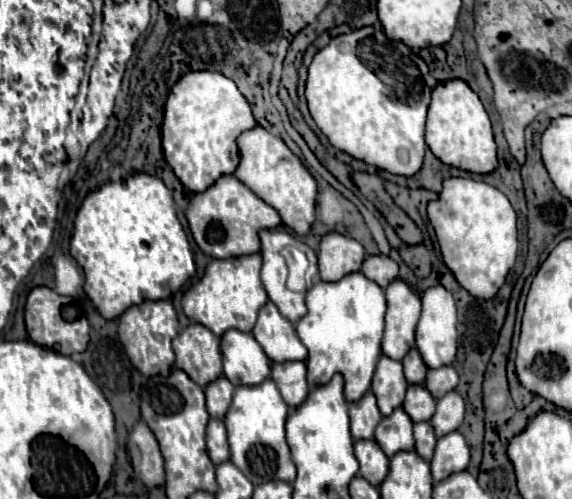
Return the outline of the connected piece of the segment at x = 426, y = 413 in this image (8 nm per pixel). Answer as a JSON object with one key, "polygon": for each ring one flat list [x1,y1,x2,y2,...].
{"polygon":[[409,385,403,401,403,409,411,415,411,421,429,421,435,413,435,399,423,385]]}

